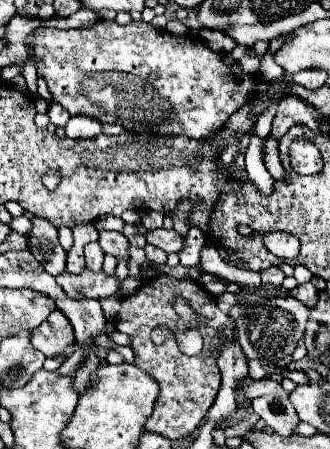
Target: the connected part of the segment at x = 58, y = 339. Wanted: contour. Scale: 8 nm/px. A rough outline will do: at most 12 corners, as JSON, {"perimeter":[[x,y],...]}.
{"perimeter":[[54,310],[30,342],[56,356],[74,342],[72,324]]}

